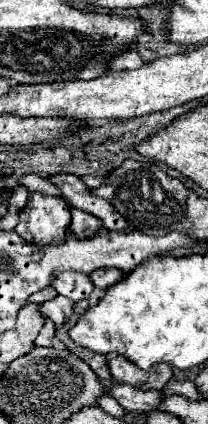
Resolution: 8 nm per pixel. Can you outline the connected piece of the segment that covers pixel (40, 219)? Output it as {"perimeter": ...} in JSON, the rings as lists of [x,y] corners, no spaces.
{"perimeter":[[[30,192],[26,208],[18,212],[16,232],[34,244],[60,244],[64,242],[70,226],[70,208],[62,198]]]}

